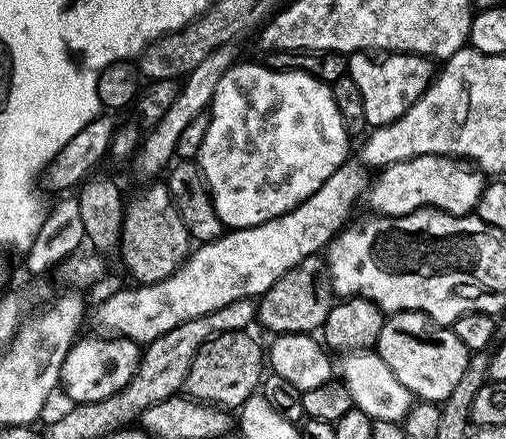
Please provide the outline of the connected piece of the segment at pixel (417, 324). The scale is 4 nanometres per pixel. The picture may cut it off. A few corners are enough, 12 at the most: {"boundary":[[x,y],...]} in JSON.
{"boundary":[[421,312],[385,317],[378,356],[418,401],[445,401],[470,350]]}

